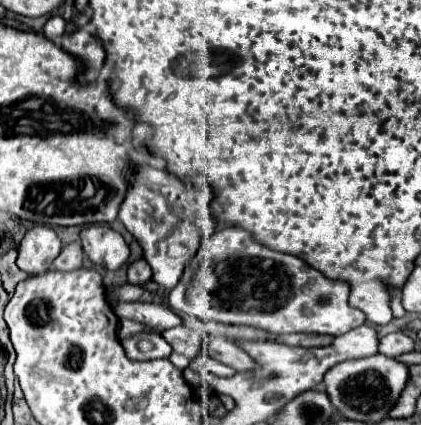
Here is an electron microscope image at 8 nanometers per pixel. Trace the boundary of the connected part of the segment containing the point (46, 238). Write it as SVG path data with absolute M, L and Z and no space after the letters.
M34 225L20 241L16 263L28 275L40 275L52 267L52 261L58 257L60 249L62 243L52 227Z

